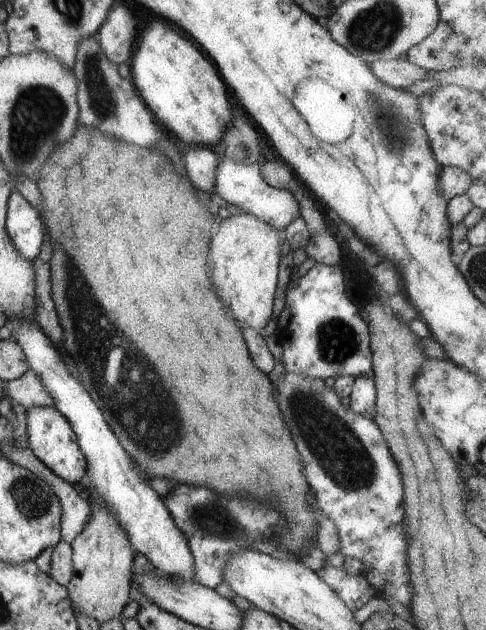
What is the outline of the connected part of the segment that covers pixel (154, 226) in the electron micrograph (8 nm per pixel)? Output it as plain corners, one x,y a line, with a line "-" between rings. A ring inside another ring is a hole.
78,126
76,132
72,134
72,138
64,140
64,142
59,142
55,144
55,147
49,152
46,162
42,164
42,168
38,170
38,190
42,194
42,206
40,208
40,214
42,214
42,220
45,224
47,230
47,236
49,237
49,242
52,242
52,248
54,252
52,253
51,260
49,262
51,266
51,295
52,300
55,304
55,309
60,320
60,326
63,328
65,347
68,348
68,354
74,359
76,358
76,366
78,366
78,372
80,372
80,378
82,378
81,383
86,389
86,392
90,394
92,400
100,407
106,422
110,425
112,432
118,437
120,444
126,449
126,452
131,456
132,460
136,462
139,466
139,470
144,472
148,476
148,480
152,480
155,476
165,478
172,481
174,484
182,482
182,484
208,484
208,488
216,488
216,492
248,492
252,496
260,496
260,500
276,500
280,504
280,508
284,508
284,516
288,516
288,532
286,536
280,536
278,544
280,546
288,548
292,552
296,552
293,558
300,559
303,553
303,548
311,545
316,541
315,536
317,535
317,522
315,521
315,516
311,513
311,510
306,504
306,496
308,496
308,482
304,480
304,474
300,470
300,460
298,460
298,452
296,452
296,446
292,442
292,436
280,416
280,410
278,410
278,402
274,400
274,394
272,394
272,386
270,386
270,380
266,374
262,374
250,360
250,354
246,350
246,342
242,338
242,332
240,328
236,326
236,322
226,314
222,302
218,300
218,296
214,294
214,288
210,284
210,278
208,278
208,242
212,238
212,228
214,228
214,218
207,206
207,204
198,200
198,194
196,190
192,188
193,184
188,182
188,178
182,178
182,174
178,174
178,170
174,168
174,164
170,164
170,160
160,152
160,150
152,150
152,148
138,148
134,144
128,144
124,140
116,140
112,136
106,136
102,134
100,130
94,130
94,128
86,128
86,126

